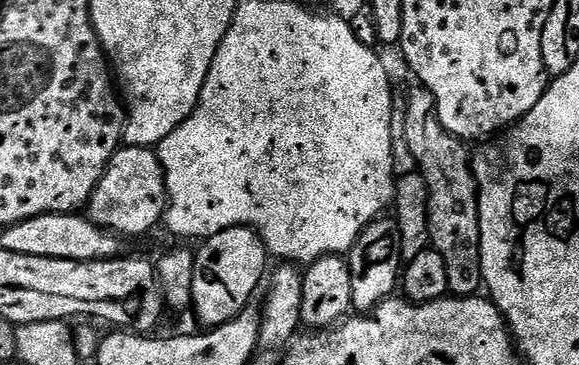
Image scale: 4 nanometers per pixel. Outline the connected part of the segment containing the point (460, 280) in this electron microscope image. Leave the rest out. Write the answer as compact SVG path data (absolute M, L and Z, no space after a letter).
M414 86L414 89L409 89L406 100L408 147L430 195L426 203L430 244L444 258L449 291L455 297L475 295L483 287L483 282L478 179L474 177L472 152L466 149L469 147L463 141L444 128L436 110L436 98L432 98L428 89Z

